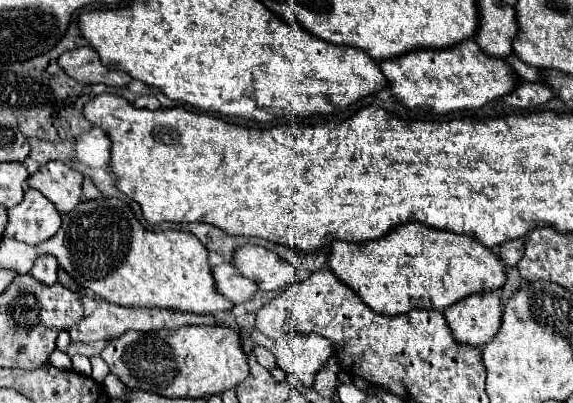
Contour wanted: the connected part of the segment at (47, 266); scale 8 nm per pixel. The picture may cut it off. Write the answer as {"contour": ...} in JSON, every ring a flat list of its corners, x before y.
{"contour":[[43,255,43,257,37,257,33,269,31,269,31,275,35,279,39,279,41,283,47,283,47,285,53,285,57,281,57,259,53,255]]}

